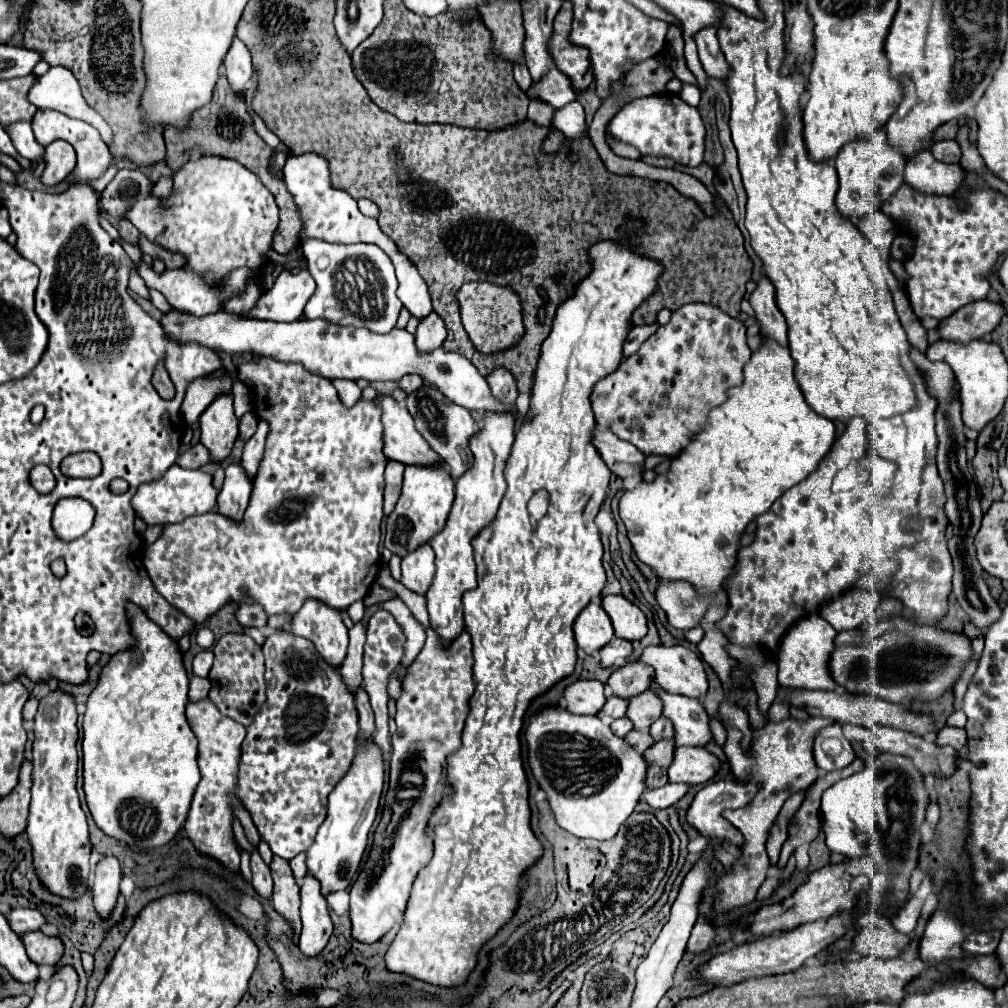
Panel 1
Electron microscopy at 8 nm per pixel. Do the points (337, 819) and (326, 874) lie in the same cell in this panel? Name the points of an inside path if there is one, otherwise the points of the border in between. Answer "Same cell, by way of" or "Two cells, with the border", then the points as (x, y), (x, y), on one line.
Same cell, by way of (343, 848)

